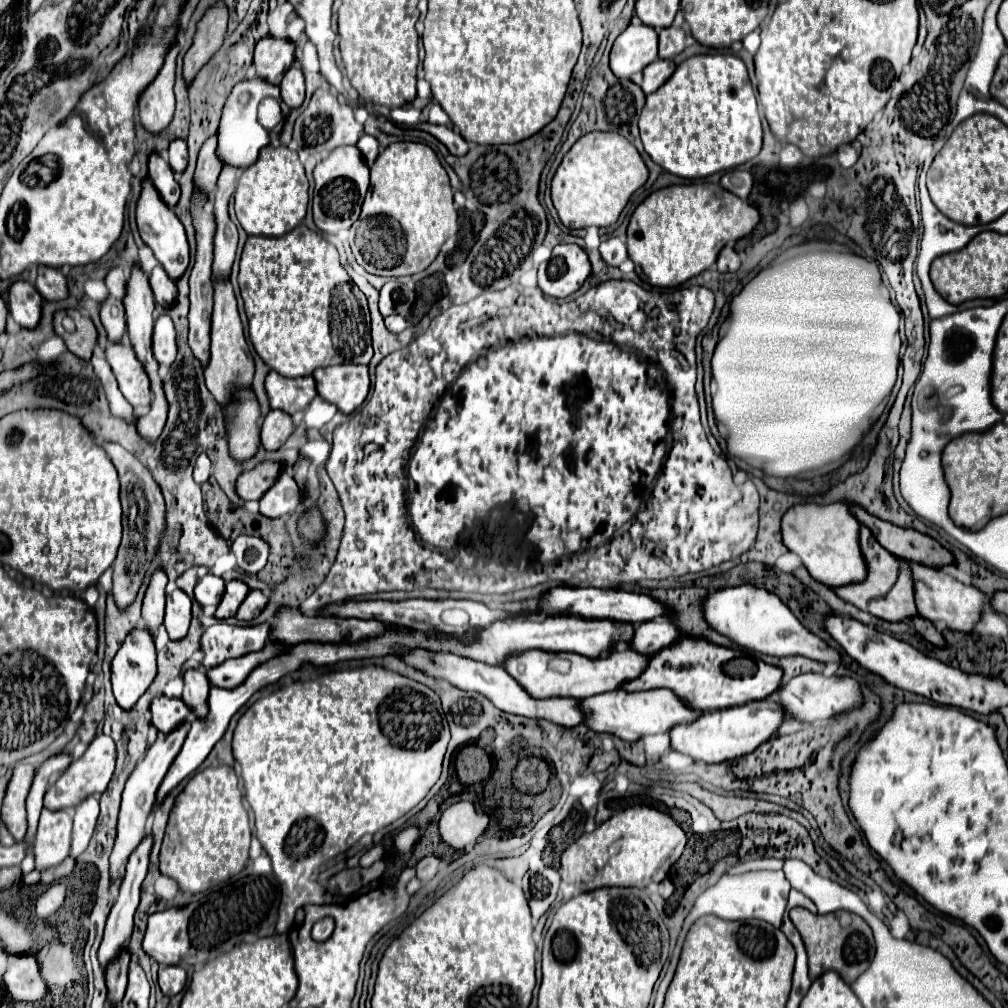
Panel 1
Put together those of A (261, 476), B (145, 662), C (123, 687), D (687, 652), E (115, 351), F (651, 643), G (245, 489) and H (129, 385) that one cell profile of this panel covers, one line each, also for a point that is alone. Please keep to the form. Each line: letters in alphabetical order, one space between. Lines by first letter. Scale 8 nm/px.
A G
B C
D
E H
F

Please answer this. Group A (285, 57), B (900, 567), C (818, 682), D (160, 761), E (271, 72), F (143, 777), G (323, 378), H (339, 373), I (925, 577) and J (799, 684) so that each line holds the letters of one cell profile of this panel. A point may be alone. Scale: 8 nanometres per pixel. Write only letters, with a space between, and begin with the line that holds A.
A E
B
C J
D F
G H
I

